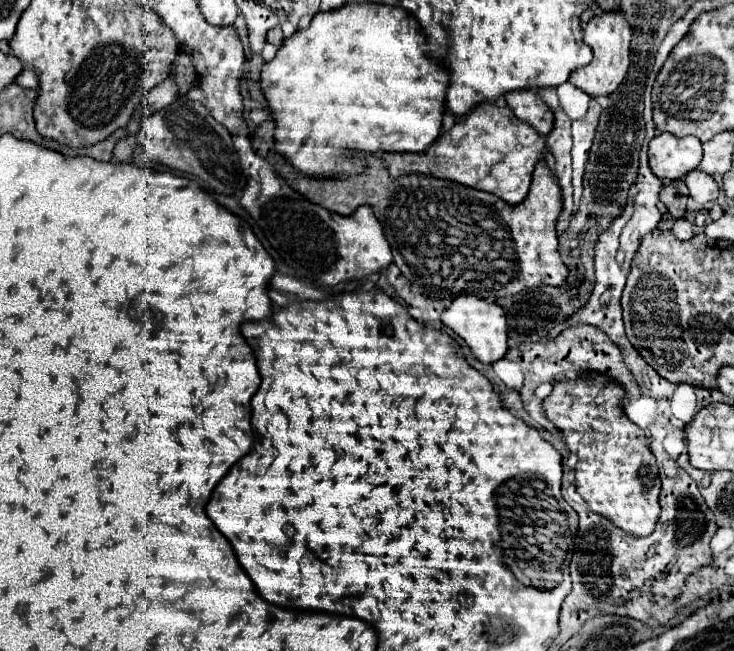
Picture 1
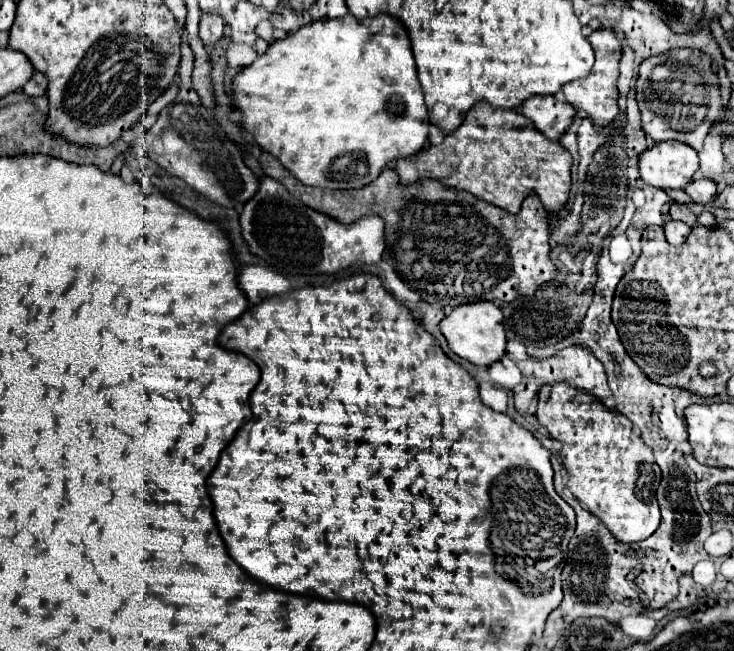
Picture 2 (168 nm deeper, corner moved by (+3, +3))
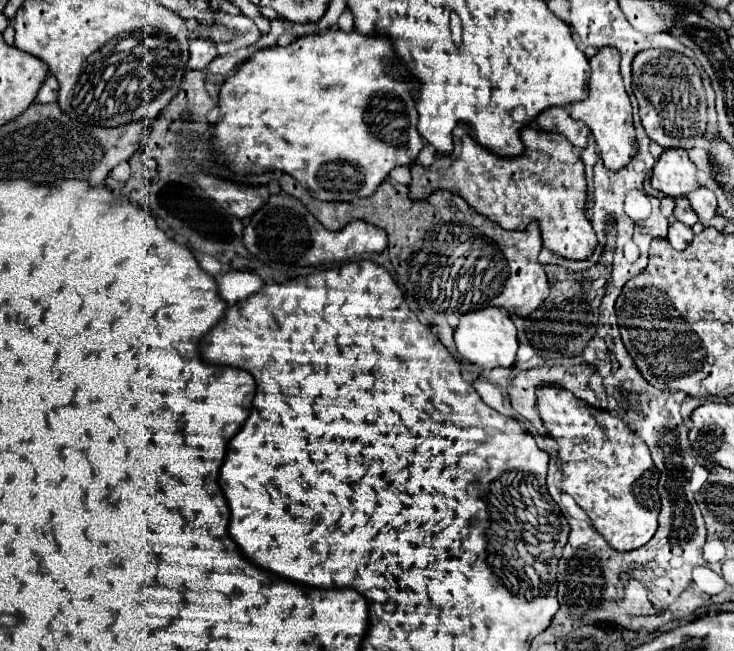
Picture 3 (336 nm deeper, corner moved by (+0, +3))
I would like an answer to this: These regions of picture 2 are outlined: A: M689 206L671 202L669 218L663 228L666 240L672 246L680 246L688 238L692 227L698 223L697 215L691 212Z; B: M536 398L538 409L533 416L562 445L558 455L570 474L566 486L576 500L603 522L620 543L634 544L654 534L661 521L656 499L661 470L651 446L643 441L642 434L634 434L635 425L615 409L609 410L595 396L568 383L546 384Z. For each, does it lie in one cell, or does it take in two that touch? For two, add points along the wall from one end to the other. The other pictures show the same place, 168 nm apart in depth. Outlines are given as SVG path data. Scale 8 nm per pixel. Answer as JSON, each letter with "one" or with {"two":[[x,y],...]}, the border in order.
{"A":{"two":[[669,218],[683,221],[691,227]]},"B":"one"}

